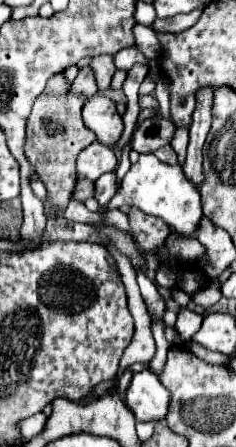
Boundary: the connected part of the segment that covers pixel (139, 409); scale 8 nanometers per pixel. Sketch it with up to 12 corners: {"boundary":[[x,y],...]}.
{"boundary":[[134,373],[126,403],[136,421],[168,415],[170,391],[158,375]]}

